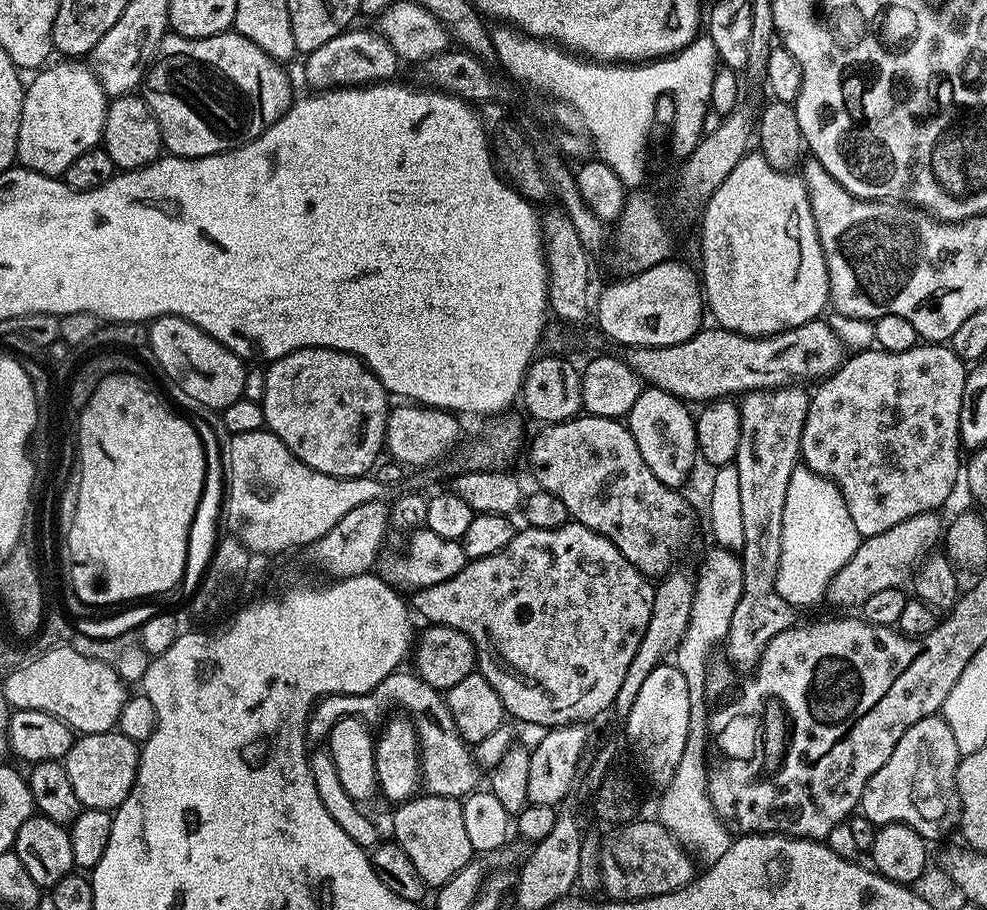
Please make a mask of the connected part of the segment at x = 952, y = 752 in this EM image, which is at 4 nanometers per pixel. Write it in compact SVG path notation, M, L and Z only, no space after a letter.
M943 715L927 716L914 722L914 726L910 726L910 730L906 730L902 738L898 738L898 746L894 746L894 754L886 758L882 770L878 770L878 774L874 774L866 782L858 805L859 815L877 826L905 824L929 842L942 839L944 832L940 828L946 827L948 819L955 812L957 815L961 811L960 796L956 793L956 771L960 765L960 757L958 742L954 742L954 734Z

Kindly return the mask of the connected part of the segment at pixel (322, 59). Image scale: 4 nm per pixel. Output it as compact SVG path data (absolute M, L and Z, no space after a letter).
M353 26L347 32L330 38L318 50L307 53L303 57L304 76L308 79L308 88L323 90L326 88L349 88L366 84L378 84L393 79L398 65L398 57L394 46L380 35L379 31Z

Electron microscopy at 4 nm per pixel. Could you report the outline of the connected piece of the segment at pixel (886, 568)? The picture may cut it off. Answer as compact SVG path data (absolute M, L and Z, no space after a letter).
M923 512L914 518L906 518L906 522L898 522L898 526L890 530L882 530L882 534L863 537L850 562L846 562L828 583L827 599L844 608L855 609L882 590L907 585L922 557L931 553L936 543L941 543L942 524L940 526L938 517L936 512Z

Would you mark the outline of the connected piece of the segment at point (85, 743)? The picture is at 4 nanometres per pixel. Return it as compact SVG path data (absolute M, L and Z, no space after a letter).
M119 730L90 732L73 739L70 750L62 761L70 786L78 794L78 802L84 808L115 810L130 794L138 770L140 748L137 741L126 738Z

